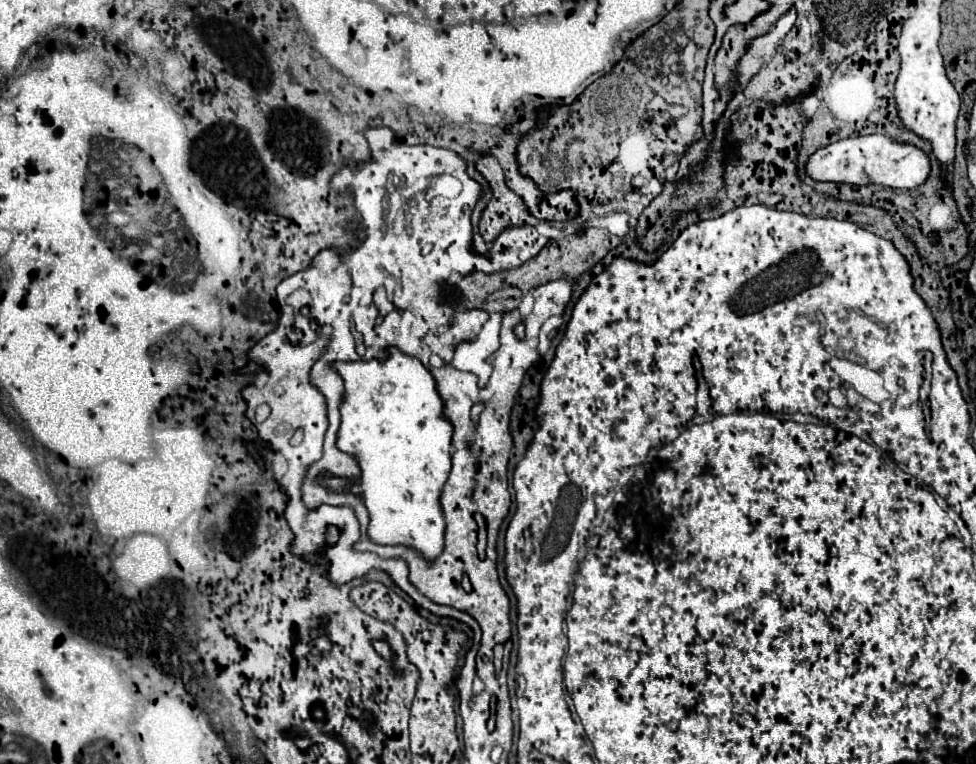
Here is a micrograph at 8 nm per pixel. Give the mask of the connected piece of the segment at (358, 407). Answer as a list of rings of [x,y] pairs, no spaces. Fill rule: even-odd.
[[[388,348],[384,360],[356,360],[356,362],[332,362],[332,368],[342,376],[344,398],[340,402],[340,430],[336,448],[356,458],[360,466],[360,478],[350,480],[342,476],[324,474],[318,476],[318,484],[328,492],[354,492],[364,500],[368,508],[368,538],[382,546],[408,546],[420,552],[428,562],[436,560],[444,550],[444,514],[440,504],[442,488],[452,468],[452,422],[444,416],[444,402],[436,390],[436,380],[428,368],[414,356]]]

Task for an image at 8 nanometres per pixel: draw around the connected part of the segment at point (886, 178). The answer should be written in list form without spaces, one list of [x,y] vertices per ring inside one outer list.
[[[884,134],[844,138],[810,154],[806,162],[806,174],[816,182],[842,182],[842,184],[880,184],[896,190],[908,190],[920,186],[930,174],[930,160],[914,146],[898,144]]]

